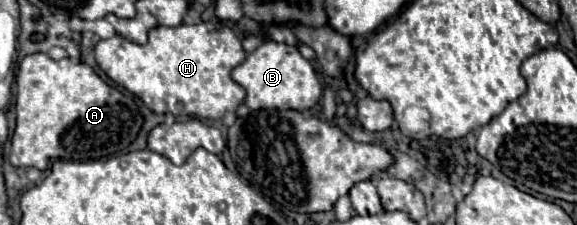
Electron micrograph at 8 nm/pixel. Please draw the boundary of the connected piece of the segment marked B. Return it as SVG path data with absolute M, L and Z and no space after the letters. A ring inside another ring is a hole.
M265 41L261 47L251 51L247 59L233 69L233 79L245 89L245 105L249 109L311 109L323 93L323 87L315 75L315 69L307 59L301 57L297 47Z

